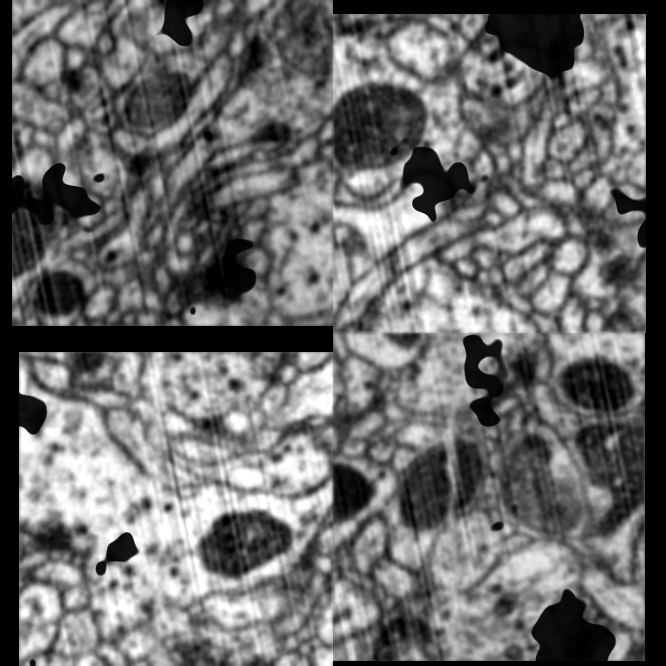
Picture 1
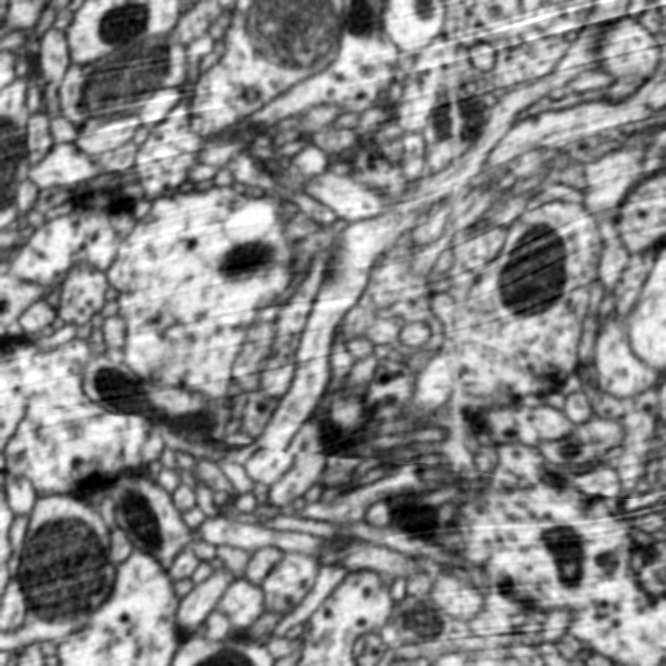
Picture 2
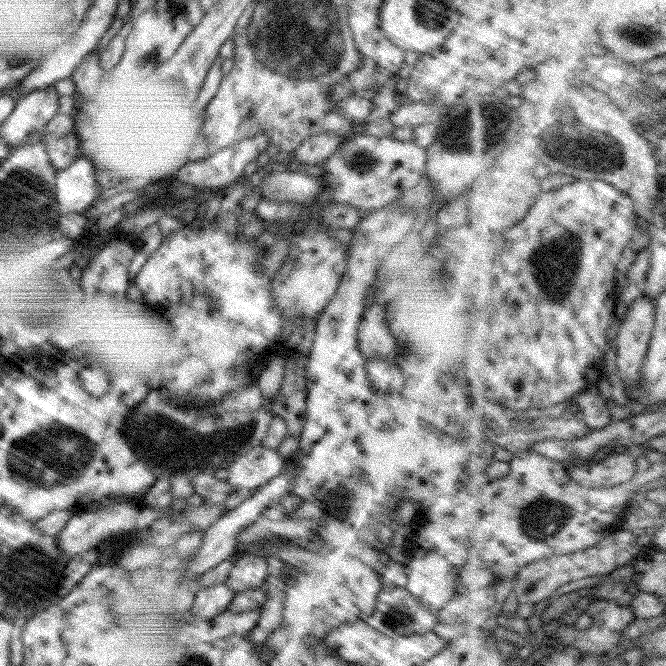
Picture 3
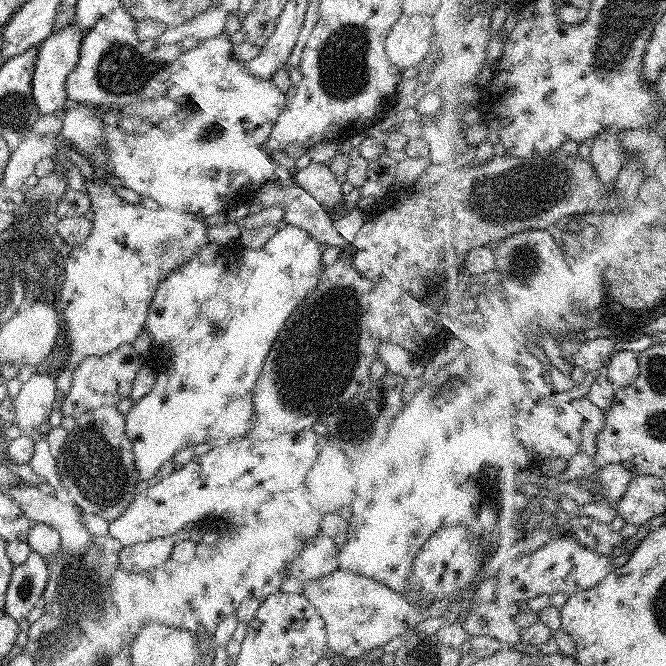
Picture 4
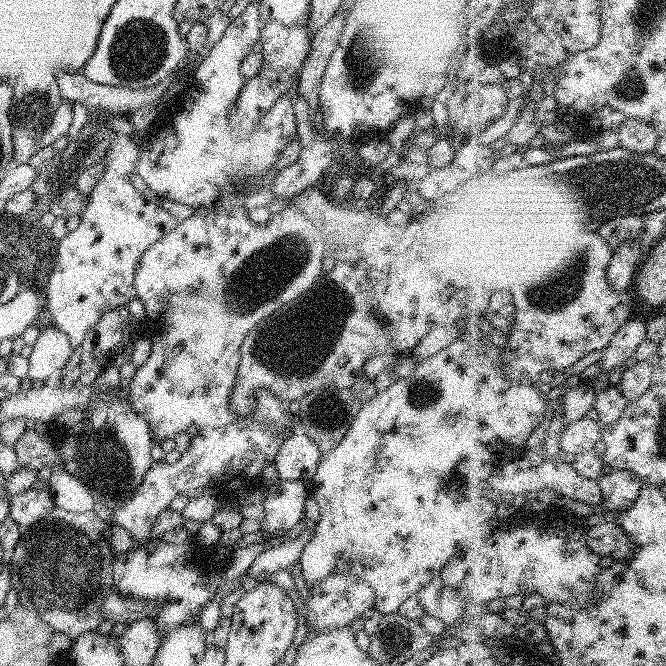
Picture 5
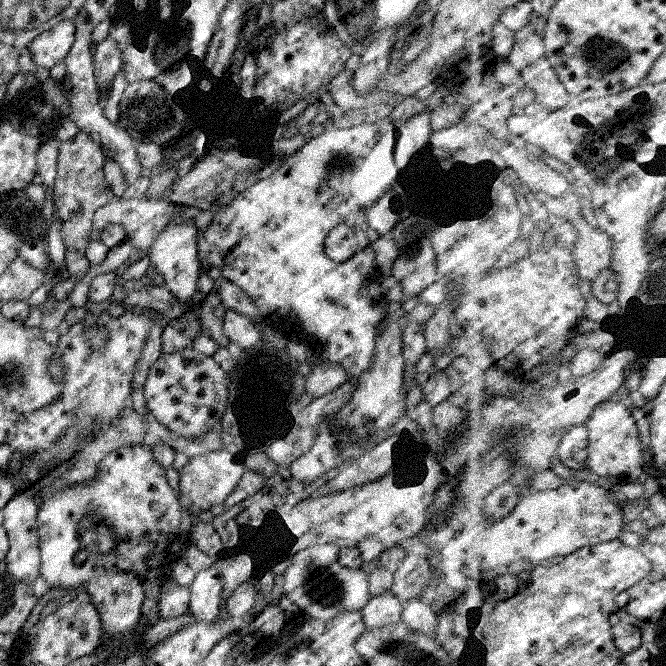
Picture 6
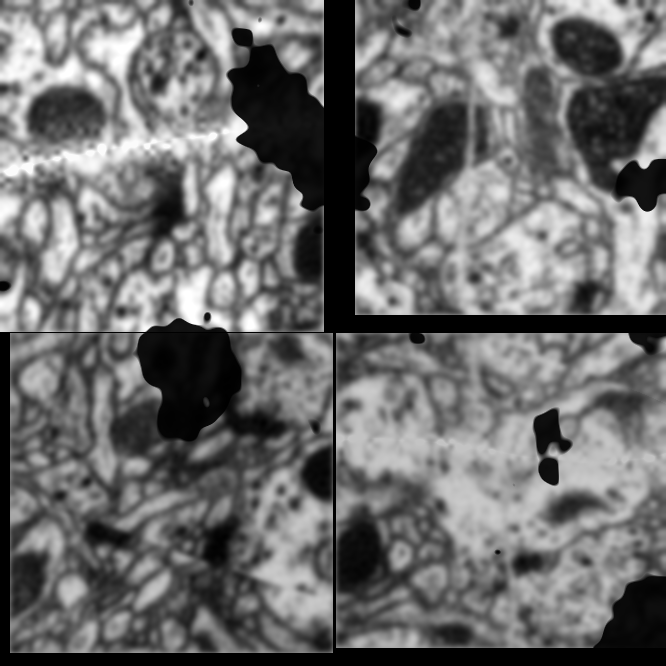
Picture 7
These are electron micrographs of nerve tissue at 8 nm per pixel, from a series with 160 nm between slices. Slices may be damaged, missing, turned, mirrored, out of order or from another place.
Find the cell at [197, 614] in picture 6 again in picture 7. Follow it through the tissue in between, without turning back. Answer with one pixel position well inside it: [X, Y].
[220, 251]

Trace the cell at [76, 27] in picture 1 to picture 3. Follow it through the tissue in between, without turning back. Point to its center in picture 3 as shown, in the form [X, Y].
[87, 75]

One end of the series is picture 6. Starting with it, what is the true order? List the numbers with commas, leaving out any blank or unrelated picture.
6, 7, 1, 3, 2, 5, 4

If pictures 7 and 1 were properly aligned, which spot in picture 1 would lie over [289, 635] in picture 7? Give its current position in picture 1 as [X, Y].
[282, 310]

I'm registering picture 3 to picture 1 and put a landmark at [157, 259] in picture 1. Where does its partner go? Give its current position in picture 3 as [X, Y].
[137, 270]

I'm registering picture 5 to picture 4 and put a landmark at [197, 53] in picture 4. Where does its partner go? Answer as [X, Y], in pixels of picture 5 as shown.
[222, 57]

